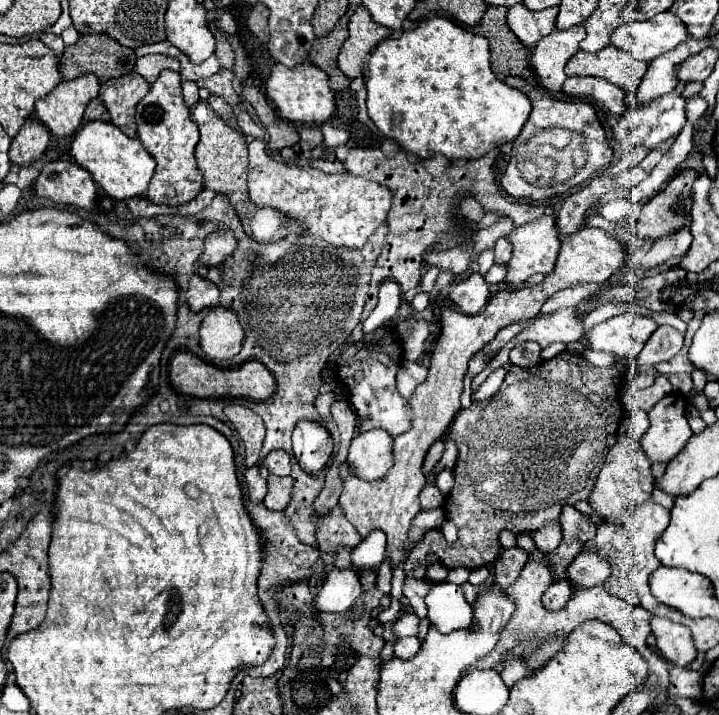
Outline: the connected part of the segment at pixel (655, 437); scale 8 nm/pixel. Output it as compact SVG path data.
M667 394L649 412L649 428L643 434L643 452L651 462L669 462L693 436L685 418L687 400L683 394Z

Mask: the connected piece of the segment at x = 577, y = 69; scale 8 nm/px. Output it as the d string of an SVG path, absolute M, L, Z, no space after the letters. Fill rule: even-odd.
M607 46L601 52L593 52L593 54L579 50L565 66L565 74L567 76L599 76L599 78L613 82L615 86L621 86L627 94L635 94L637 92L637 86L641 84L645 72L647 72L647 64L645 62L633 60L629 52L623 52L623 50L615 48L615 46Z

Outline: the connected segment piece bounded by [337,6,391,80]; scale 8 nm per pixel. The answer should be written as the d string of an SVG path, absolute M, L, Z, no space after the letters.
M359 6L349 18L349 38L345 40L337 58L339 70L351 80L361 76L367 56L389 34L389 28L375 24L365 6Z

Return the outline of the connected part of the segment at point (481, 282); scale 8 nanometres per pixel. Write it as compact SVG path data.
M471 274L453 284L449 298L463 314L479 314L489 302L489 284L483 274Z

